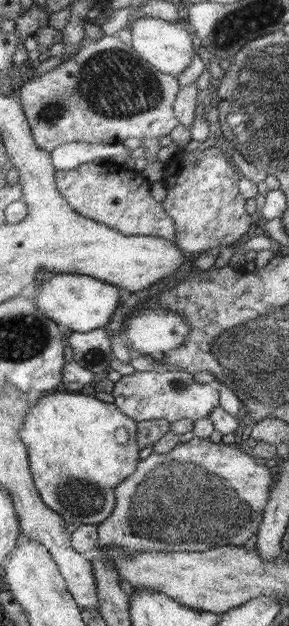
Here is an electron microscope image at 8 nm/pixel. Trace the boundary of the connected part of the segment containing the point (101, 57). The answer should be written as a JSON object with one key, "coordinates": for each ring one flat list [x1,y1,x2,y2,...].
{"coordinates":[[102,36,79,48,77,54,67,62,62,62,45,74,31,77,27,84,18,88,17,94,32,138,40,149,50,153,56,146,66,142,117,144,127,138,137,138,142,142,144,139,169,135,179,124,172,109,178,83,176,77,157,71,118,37]]}

